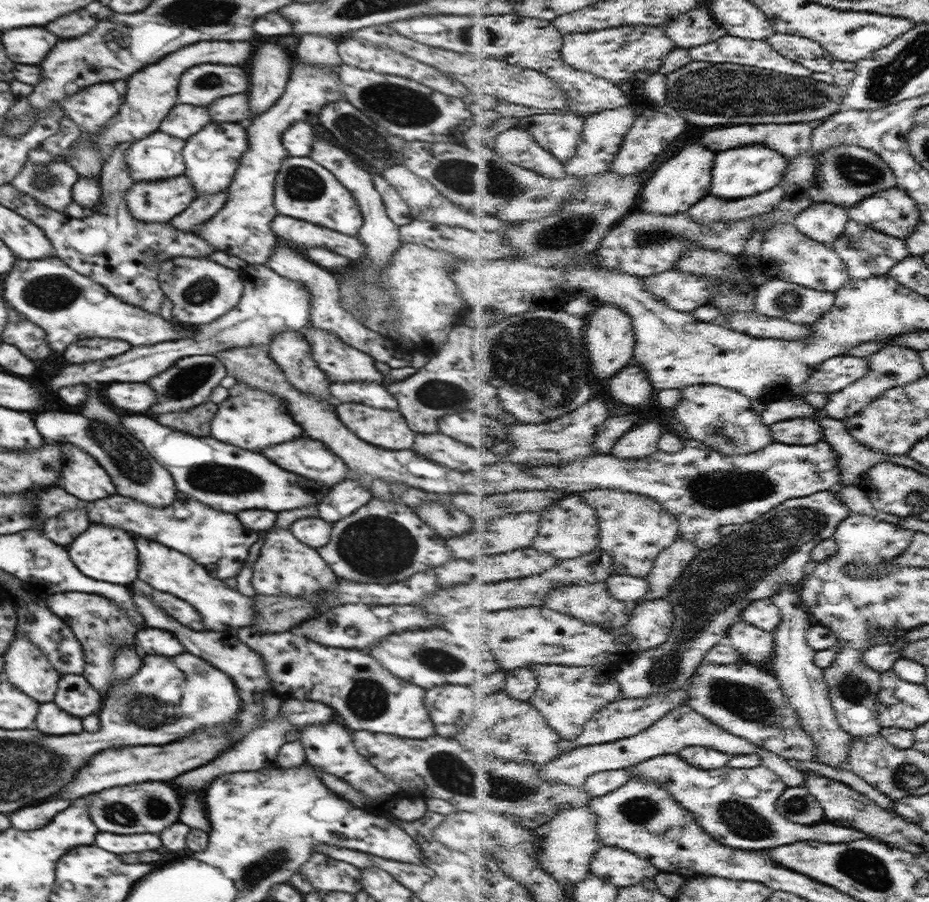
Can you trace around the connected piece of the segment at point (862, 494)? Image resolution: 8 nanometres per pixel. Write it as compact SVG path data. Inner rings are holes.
M839 485L833 491L842 498L842 502L846 502L850 506L850 509L856 513L878 516L882 517L886 522L892 522L897 525L901 524L901 520L903 519L901 516L878 509L861 485Z

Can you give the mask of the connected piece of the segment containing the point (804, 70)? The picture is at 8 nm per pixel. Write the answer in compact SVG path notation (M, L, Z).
M726 35L720 40L689 50L695 60L715 63L734 63L746 66L757 66L783 72L799 77L810 77L814 74L805 63L780 54L769 39L756 40Z

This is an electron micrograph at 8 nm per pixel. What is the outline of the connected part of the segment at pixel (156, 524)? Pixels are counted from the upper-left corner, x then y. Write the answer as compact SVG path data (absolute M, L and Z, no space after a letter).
M179 491L176 492L175 501L168 508L150 508L123 495L102 498L88 504L88 516L94 524L118 526L130 532L130 536L134 538L150 538L187 554L194 562L201 564L210 576L218 580L238 576L248 558L250 546L260 538L258 532L246 530L236 514L218 512L215 508L210 508L210 505L202 504Z

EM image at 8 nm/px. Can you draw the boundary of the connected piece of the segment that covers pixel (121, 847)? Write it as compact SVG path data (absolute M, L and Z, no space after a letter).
M100 832L96 834L96 846L108 850L112 854L130 854L130 852L144 852L156 850L162 846L158 834L110 834Z

